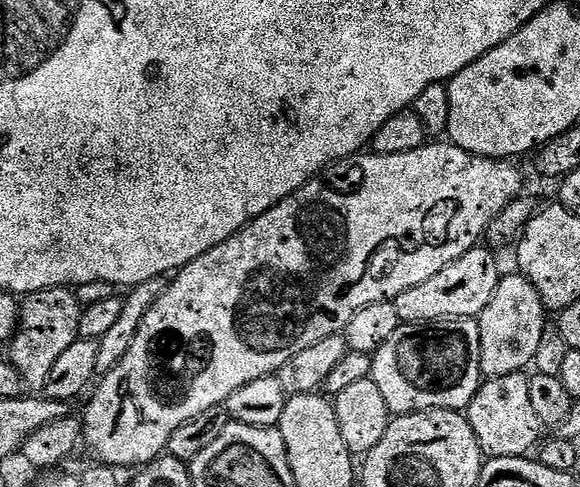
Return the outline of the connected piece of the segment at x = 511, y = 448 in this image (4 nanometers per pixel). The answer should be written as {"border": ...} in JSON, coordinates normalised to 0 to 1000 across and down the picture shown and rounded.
{"border":[[[879,770],[843,774],[833,784],[836,791],[816,811],[814,823],[810,815],[805,825],[803,854],[807,858],[807,877],[816,887],[821,908],[828,912],[829,932],[836,940],[900,938],[912,928],[909,922],[917,912],[921,912],[919,916],[926,912],[924,887],[928,887],[928,875],[919,858],[917,840],[910,834],[909,789],[900,782],[890,786],[890,782],[891,776]]]}

